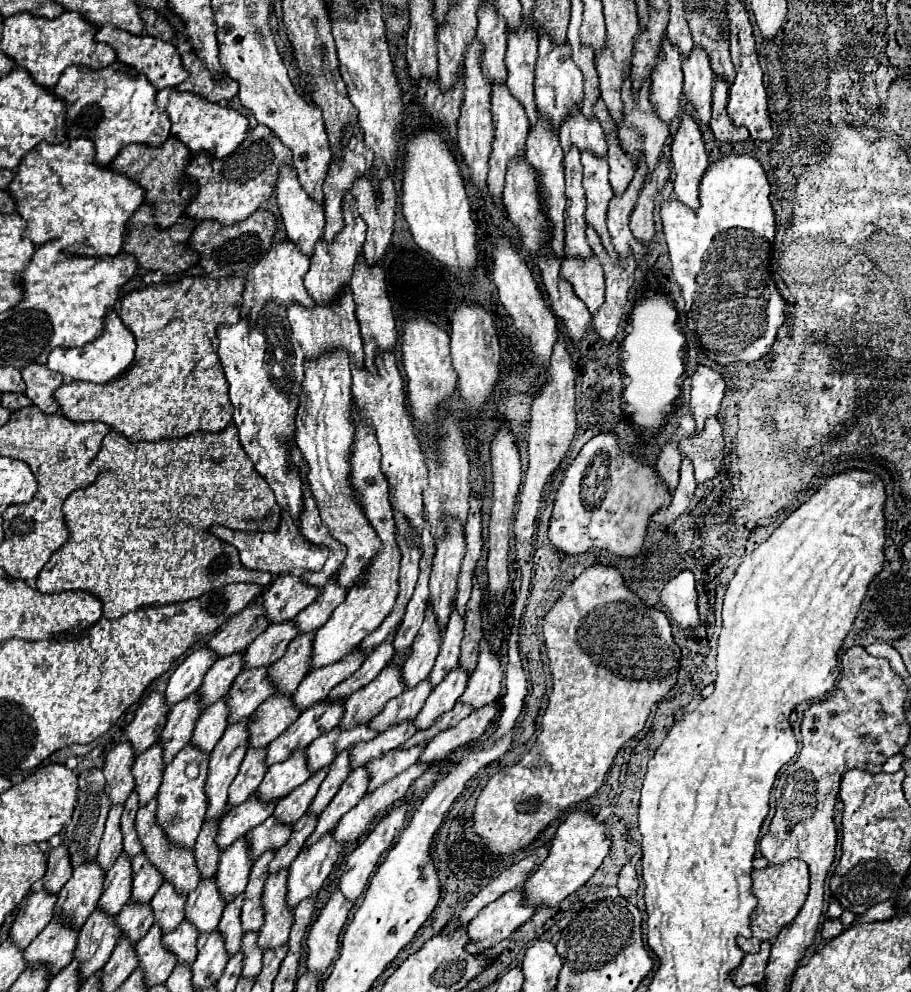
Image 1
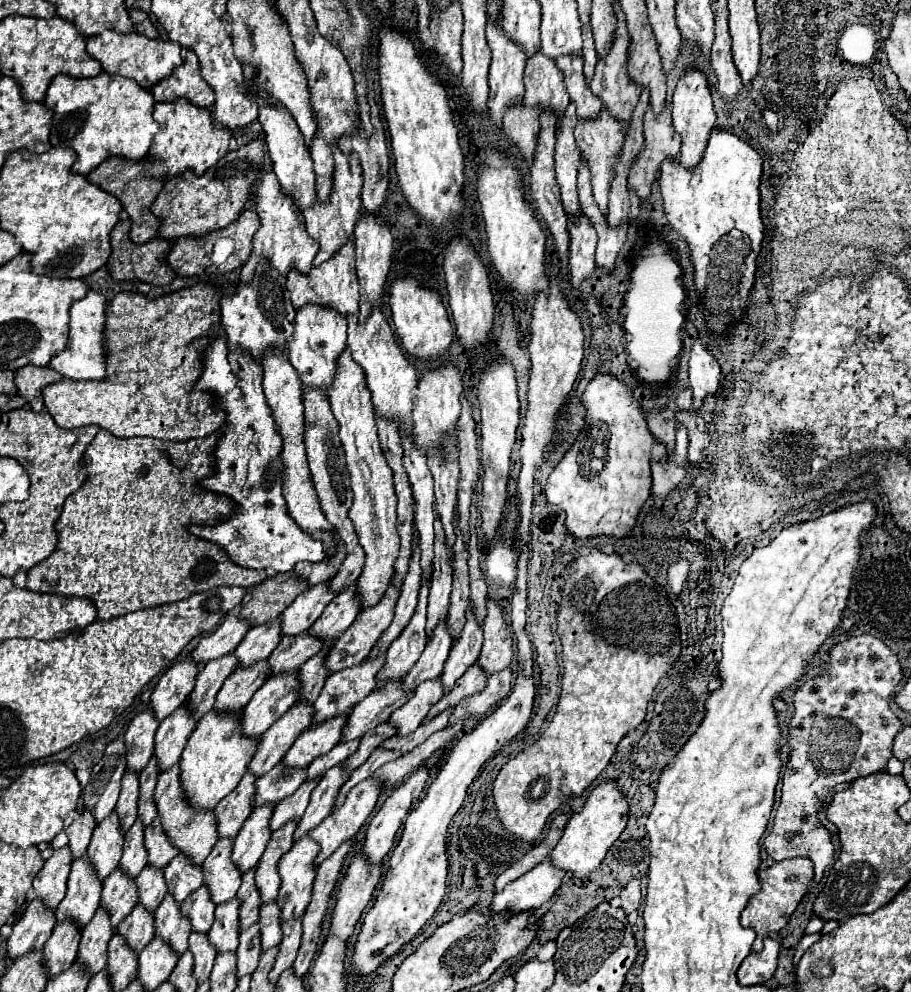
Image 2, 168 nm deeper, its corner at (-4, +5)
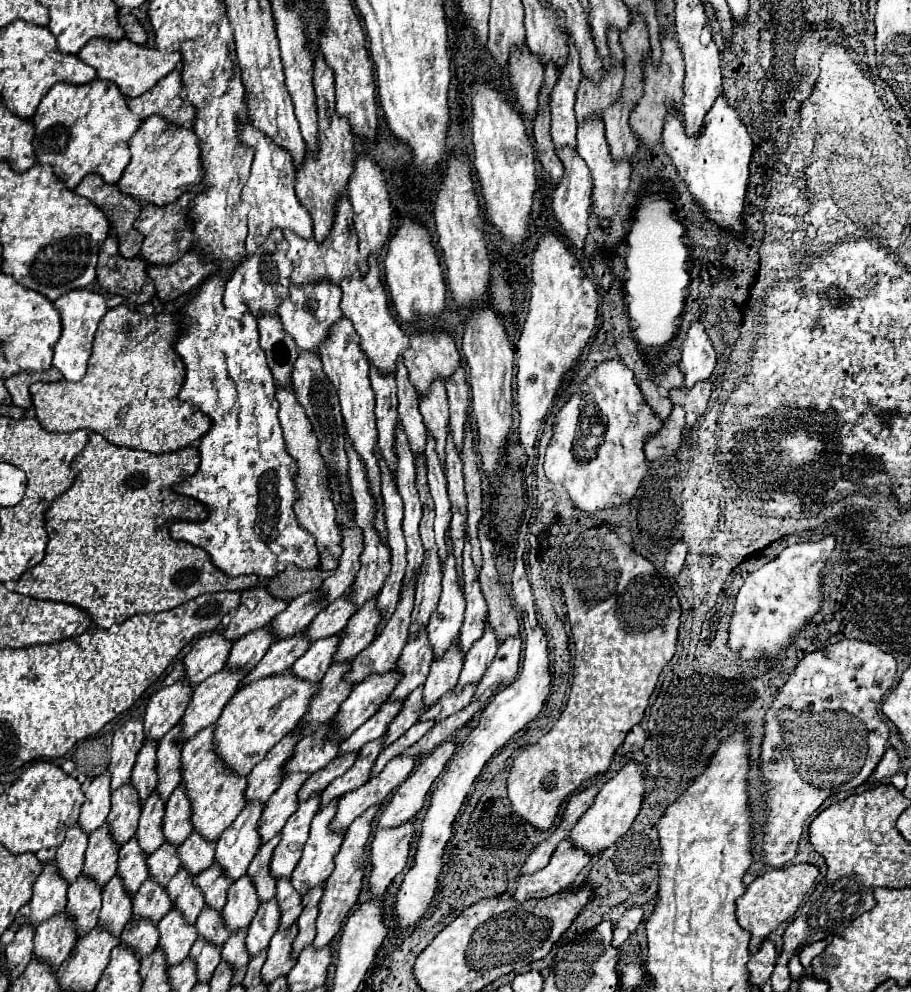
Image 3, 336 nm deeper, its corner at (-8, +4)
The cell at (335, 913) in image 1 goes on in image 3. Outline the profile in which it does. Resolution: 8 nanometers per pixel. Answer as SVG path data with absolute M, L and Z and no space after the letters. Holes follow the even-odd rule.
M413 820L399 828L379 828L371 842L371 876L369 896L381 898L391 880L405 868L409 844L413 840Z

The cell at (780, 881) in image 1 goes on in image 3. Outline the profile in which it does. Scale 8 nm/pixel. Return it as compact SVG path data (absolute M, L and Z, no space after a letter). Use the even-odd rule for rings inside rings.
M791 864L779 870L765 872L759 876L755 882L749 884L747 892L737 898L737 920L739 926L747 932L751 932L751 942L749 942L749 952L755 954L761 946L761 942L783 922L787 922L791 916L795 916L801 900L813 886L819 870L813 864Z

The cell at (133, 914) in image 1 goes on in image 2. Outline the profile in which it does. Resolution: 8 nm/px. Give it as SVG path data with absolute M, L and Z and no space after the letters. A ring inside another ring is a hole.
M143 867L143 871L137 875L137 885L139 903L143 903L149 911L155 911L167 893L163 871L151 871L151 867Z

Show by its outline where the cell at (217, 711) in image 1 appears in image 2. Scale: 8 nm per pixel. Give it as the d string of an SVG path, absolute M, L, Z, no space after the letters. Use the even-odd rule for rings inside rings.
M267 659L247 665L247 667L237 667L227 681L223 683L221 691L217 693L217 703L215 709L219 711L239 711L245 707L245 703L251 701L251 697L255 695L255 691L265 683L265 679L269 677L269 667L267 667Z

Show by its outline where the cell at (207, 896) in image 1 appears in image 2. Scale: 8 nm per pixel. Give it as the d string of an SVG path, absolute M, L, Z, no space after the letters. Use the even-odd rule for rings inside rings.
M219 839L209 857L203 861L205 885L217 905L229 901L241 885L241 871L231 861L233 841L235 839Z

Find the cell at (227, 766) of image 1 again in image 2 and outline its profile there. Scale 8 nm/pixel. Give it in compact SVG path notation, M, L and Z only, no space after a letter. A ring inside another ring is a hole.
M295 671L291 675L269 677L243 709L243 731L247 735L261 735L267 731L281 715L287 713L287 709L295 705L295 699L299 699L295 691L299 691Z

